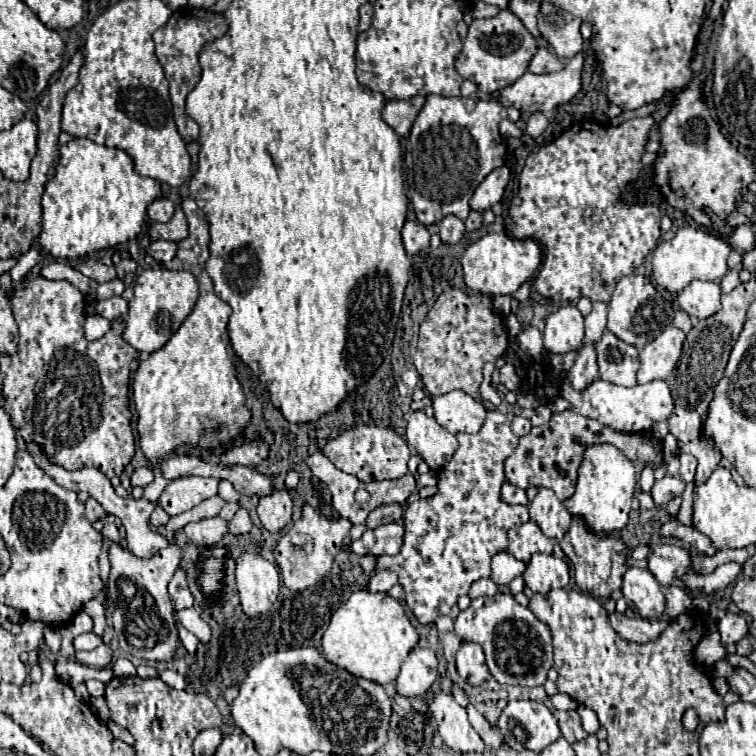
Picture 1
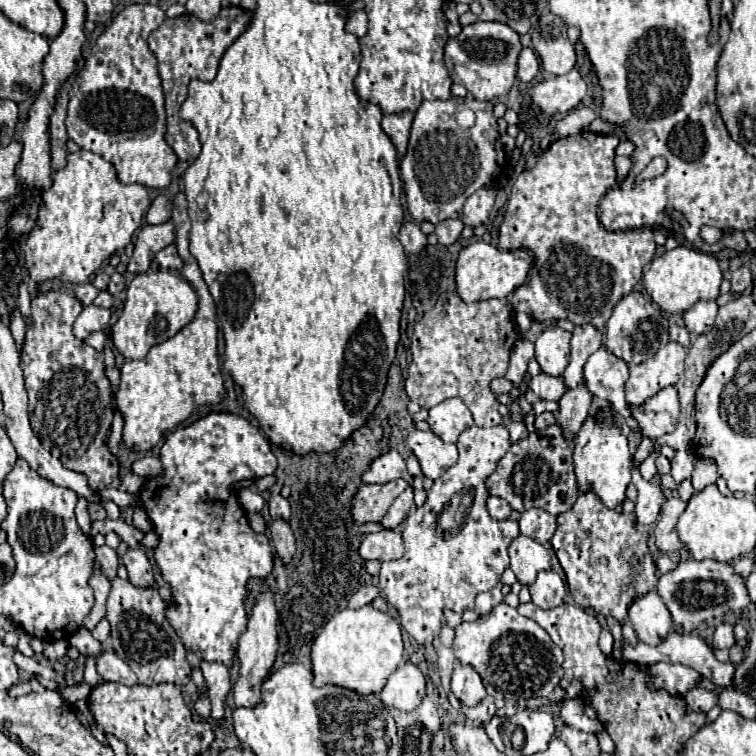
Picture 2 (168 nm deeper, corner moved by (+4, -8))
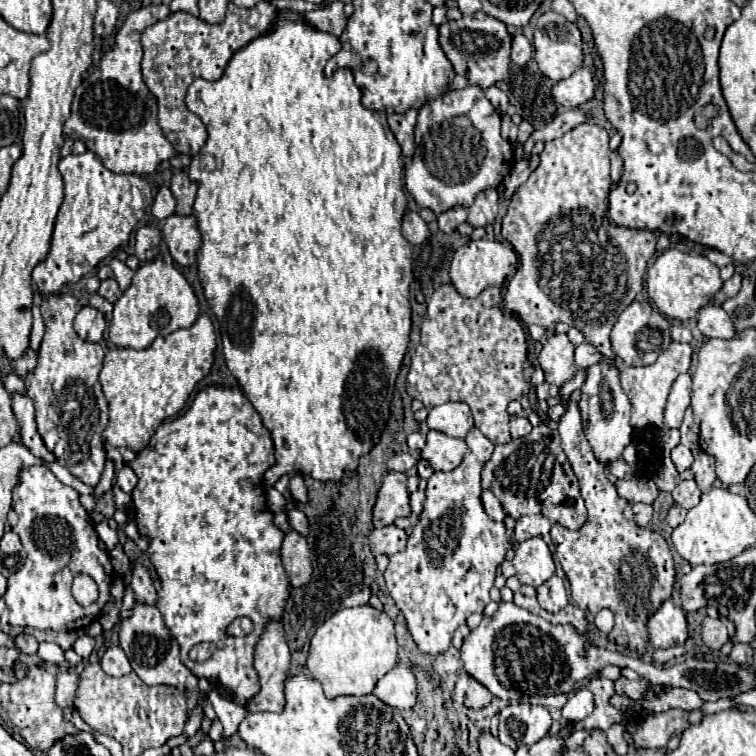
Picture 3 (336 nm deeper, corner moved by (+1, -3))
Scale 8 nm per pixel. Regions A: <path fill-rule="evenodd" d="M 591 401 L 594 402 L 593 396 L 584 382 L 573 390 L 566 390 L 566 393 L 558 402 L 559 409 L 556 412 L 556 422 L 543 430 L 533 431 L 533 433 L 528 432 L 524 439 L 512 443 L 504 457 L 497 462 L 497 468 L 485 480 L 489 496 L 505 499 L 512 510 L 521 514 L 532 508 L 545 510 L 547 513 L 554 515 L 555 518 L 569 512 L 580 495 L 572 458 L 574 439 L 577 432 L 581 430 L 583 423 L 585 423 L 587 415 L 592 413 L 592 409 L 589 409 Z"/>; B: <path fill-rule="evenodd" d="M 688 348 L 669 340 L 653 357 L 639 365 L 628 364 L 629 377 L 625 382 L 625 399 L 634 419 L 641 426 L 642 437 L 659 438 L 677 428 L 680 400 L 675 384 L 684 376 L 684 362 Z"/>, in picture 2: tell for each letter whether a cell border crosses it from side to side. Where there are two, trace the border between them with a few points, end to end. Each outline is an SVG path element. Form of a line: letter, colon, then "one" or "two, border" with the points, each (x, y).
A: two, border (556, 421), (562, 431), (562, 435), (567, 440), (573, 440)
B: two, border (674, 386), (665, 386), (641, 404), (629, 407)

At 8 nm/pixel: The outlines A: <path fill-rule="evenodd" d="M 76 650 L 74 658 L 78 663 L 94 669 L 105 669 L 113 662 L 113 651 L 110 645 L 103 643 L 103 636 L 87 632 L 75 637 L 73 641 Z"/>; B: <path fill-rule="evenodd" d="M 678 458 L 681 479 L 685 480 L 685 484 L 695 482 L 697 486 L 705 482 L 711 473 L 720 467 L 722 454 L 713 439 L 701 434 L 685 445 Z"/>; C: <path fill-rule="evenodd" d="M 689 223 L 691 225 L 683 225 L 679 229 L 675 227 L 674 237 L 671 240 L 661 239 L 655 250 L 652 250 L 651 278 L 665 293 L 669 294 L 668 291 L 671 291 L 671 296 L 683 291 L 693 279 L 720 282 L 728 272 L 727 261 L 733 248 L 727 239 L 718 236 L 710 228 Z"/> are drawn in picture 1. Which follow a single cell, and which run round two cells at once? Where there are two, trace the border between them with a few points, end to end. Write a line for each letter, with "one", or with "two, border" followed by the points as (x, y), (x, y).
A: two, border (103, 644), (101, 643), (91, 650), (76, 650)
B: two, border (683, 450), (687, 451), (697, 461), (693, 477), (694, 481)
C: one

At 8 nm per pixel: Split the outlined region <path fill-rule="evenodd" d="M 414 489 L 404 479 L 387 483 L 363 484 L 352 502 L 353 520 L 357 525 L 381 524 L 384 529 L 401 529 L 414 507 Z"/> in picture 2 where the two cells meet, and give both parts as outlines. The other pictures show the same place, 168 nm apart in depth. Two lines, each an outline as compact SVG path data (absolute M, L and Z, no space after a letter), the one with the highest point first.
M401 478L382 484L363 484L352 502L352 515L355 523L360 526L365 523L381 524L391 504L407 486L407 481Z
M407 486L405 491L402 491L401 495L395 499L395 502L391 504L389 510L385 514L385 518L381 521L381 526L384 529L401 529L403 521L408 517L414 507L414 489L411 486Z

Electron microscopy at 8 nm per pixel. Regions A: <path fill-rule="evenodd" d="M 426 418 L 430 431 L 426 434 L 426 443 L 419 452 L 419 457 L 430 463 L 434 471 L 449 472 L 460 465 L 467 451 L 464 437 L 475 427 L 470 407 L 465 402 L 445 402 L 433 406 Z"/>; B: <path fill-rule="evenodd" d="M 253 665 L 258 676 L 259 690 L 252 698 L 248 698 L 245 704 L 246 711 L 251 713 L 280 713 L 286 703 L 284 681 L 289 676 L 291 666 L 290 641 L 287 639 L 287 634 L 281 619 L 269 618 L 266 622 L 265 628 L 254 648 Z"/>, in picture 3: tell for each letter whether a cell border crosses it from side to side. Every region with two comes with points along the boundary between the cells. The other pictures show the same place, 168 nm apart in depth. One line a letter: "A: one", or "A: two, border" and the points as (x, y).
A: two, border (430, 429), (436, 429), (453, 437), (463, 439)
B: one

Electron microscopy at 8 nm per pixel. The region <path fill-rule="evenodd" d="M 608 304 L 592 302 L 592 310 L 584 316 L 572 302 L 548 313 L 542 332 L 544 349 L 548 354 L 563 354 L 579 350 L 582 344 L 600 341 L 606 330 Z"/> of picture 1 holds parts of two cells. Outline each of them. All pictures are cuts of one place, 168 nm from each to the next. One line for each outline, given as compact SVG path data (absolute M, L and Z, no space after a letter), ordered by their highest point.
M601 301L592 302L592 310L589 315L584 316L585 336L582 344L596 344L600 341L606 330L607 314L608 304Z
M572 302L547 314L542 332L544 349L548 354L563 354L579 350L585 336L584 315Z

